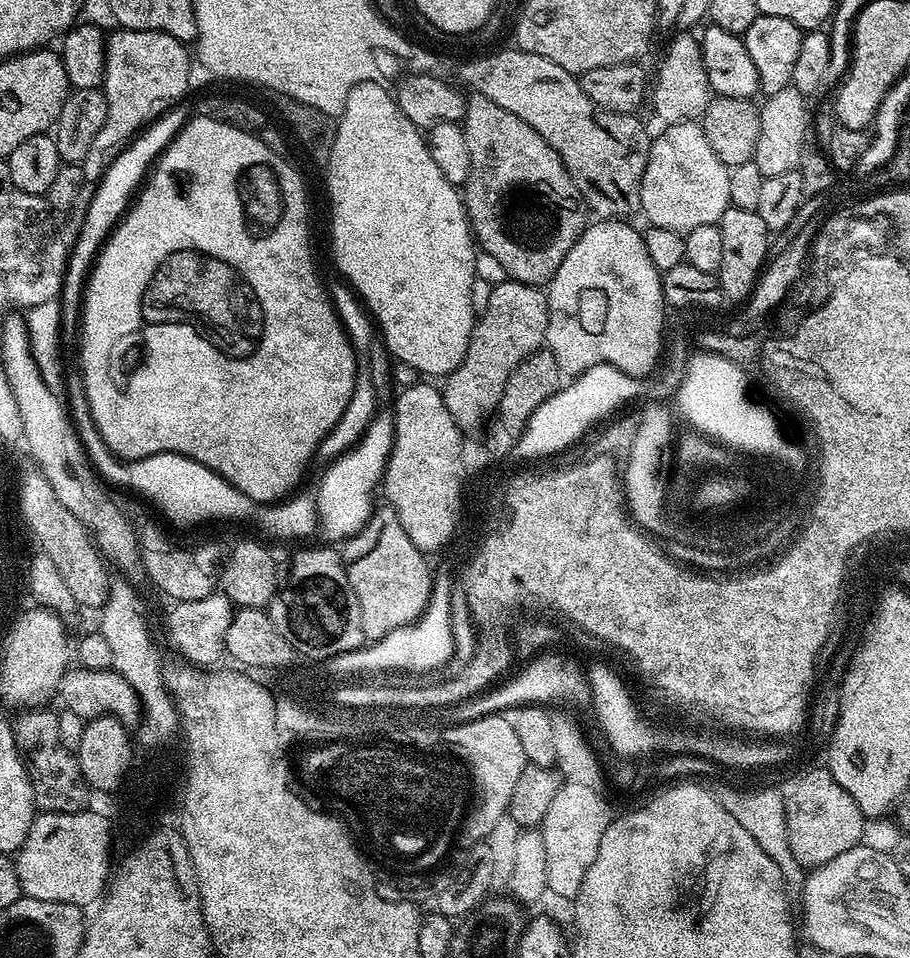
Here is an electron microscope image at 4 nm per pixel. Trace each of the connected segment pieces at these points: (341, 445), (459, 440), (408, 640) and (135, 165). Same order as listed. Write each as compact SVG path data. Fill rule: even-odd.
M341 285L332 286L330 295L333 300L333 307L348 335L356 356L355 389L351 394L350 402L347 403L346 410L343 411L342 418L332 428L331 433L322 440L316 450L315 461L322 463L322 466L330 464L335 458L350 450L363 435L378 411L377 395L371 378L373 370L370 364L371 346L376 342L376 332L369 315L365 312L355 293L347 285Z
M416 384L395 397L396 434L393 438L391 456L384 471L382 492L388 495L387 503L396 509L402 522L402 530L410 534L410 542L425 554L441 551L445 547L444 538L451 532L452 519L456 515L456 496L459 487L459 460L457 453L465 443L461 425L454 422L450 411L446 410L444 397L439 387Z
M451 567L448 568L435 569L432 593L420 619L386 634L380 640L371 641L367 652L359 651L356 656L343 656L331 660L328 672L352 672L352 668L427 668L432 674L448 659L453 659L451 590L454 572Z
M176 106L169 109L113 157L111 166L107 168L106 174L93 191L95 194L86 210L83 222L80 222L72 244L72 248L78 250L78 256L82 256L82 266L90 259L92 248L96 247L96 240L100 240L100 236L104 235L104 228L108 228L108 224L112 223L112 216L120 212L120 204L124 204L125 196L128 195L132 184L136 182L136 176L140 176L140 168L148 164L148 156L152 156L152 152L156 152L156 148L160 148L160 144L164 144L164 140L176 131L181 120L183 120L182 107Z

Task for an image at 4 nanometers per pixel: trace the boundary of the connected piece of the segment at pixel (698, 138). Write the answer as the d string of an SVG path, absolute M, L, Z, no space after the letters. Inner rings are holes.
M697 121L674 123L667 125L658 138L651 141L647 166L640 186L641 215L651 227L674 230L680 235L694 230L697 226L719 223L722 214L731 205L730 196L730 170L707 141L704 127Z

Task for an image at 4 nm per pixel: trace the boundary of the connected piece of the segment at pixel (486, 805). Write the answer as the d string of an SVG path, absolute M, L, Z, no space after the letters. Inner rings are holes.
M482 715L476 719L465 719L465 724L451 727L450 738L464 756L468 756L468 764L472 764L472 772L476 772L476 784L480 784L482 802L477 803L479 811L471 819L470 834L483 835L496 823L500 812L510 806L510 798L514 794L514 786L518 786L518 778L522 778L522 770L526 767L522 745L518 743L518 734L514 734L514 726L507 715Z

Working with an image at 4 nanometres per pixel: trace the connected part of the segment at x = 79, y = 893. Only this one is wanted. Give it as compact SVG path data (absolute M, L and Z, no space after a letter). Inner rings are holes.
M92 811L38 814L38 822L32 822L26 842L14 856L23 895L81 906L95 905L103 897L101 881L104 880L107 863L105 849L108 848L111 822L107 815ZM46 818L56 820L46 824Z

